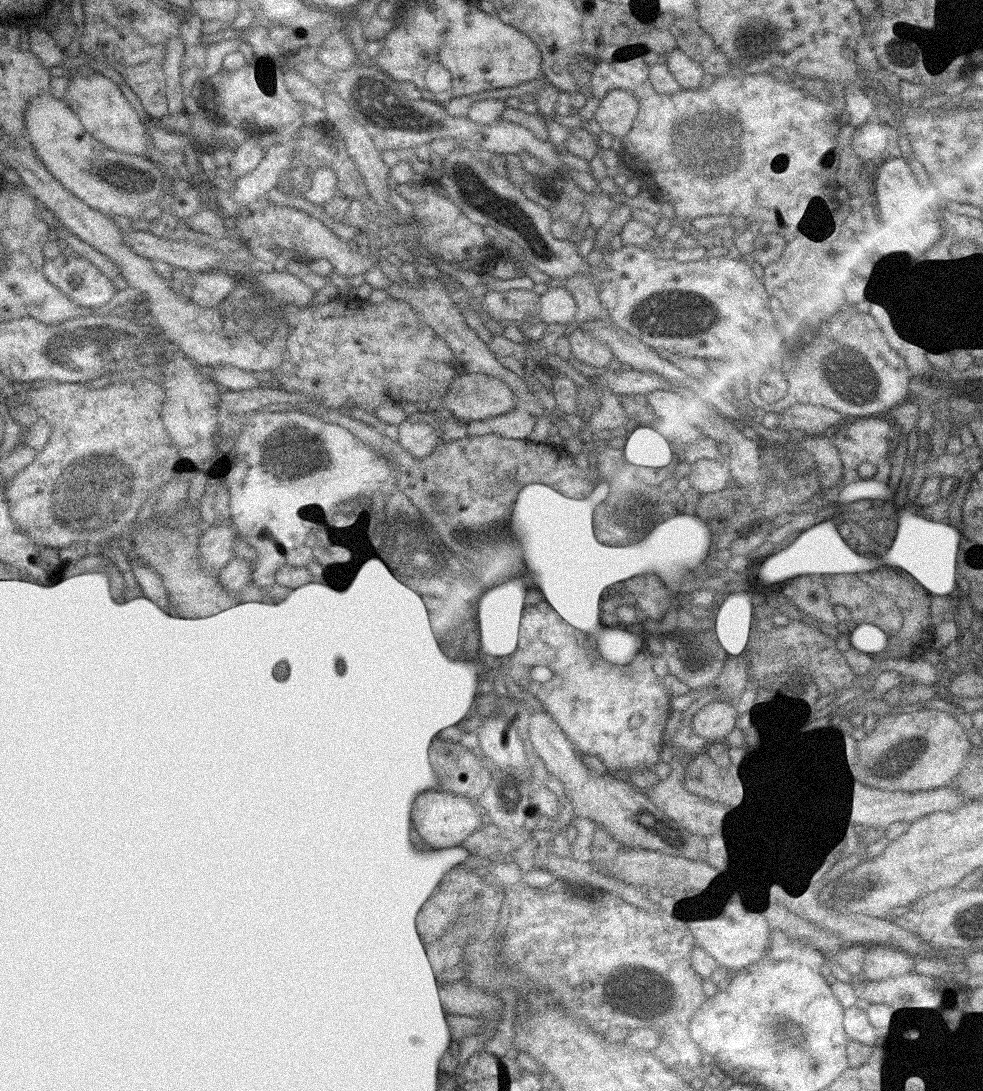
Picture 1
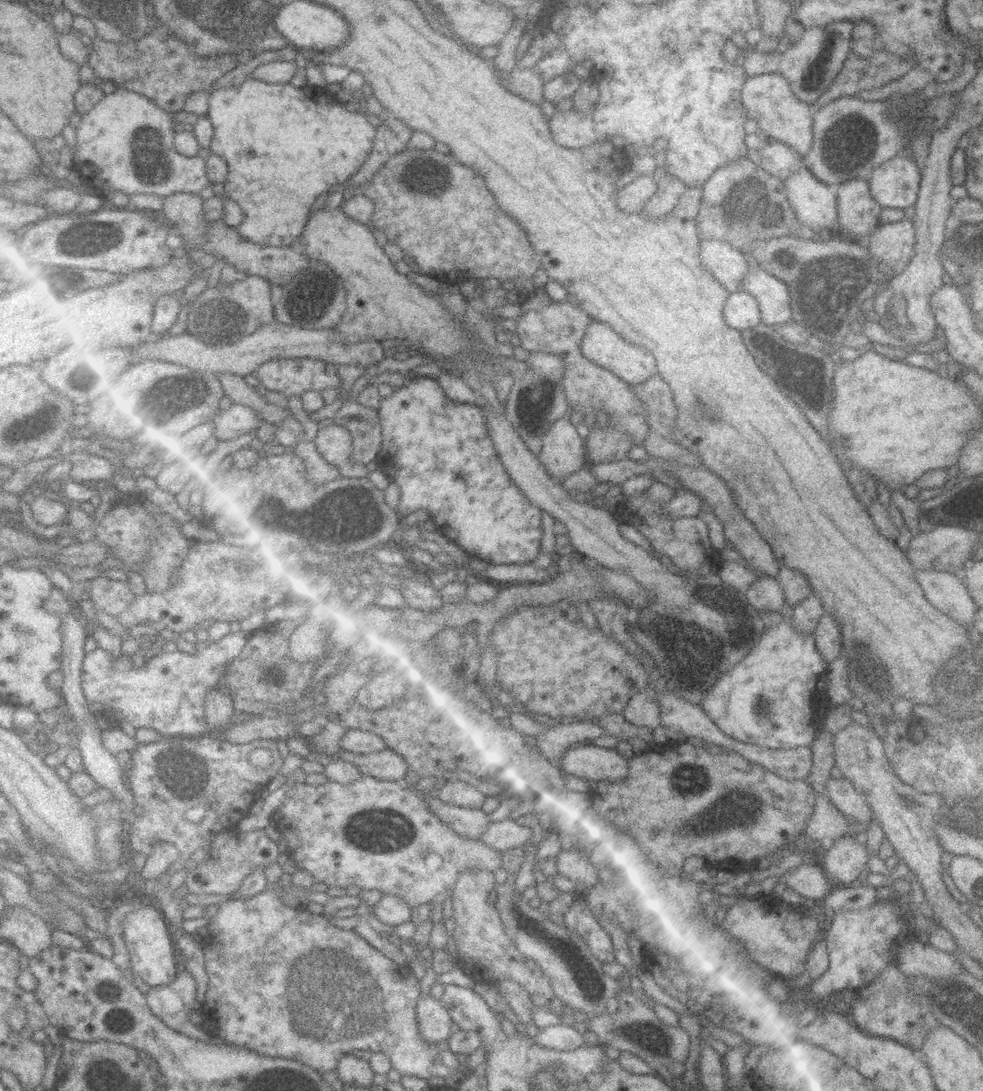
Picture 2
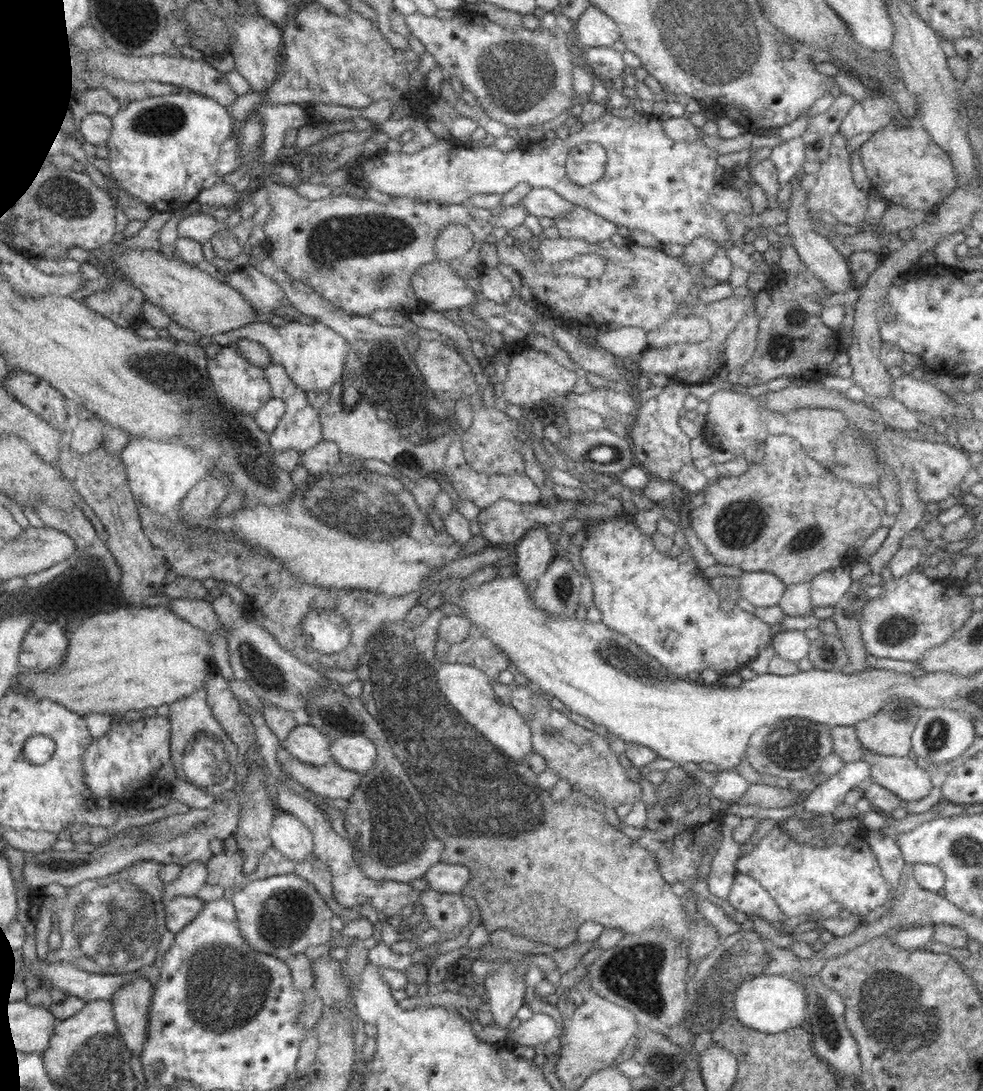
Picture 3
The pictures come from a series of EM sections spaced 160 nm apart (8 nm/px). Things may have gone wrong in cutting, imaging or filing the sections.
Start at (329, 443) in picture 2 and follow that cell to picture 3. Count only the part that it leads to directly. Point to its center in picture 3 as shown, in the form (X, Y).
(763, 589)

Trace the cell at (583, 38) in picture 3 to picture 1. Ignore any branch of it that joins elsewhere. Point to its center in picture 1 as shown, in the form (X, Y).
(616, 114)

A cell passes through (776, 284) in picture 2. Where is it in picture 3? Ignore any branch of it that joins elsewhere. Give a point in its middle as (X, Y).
(311, 746)

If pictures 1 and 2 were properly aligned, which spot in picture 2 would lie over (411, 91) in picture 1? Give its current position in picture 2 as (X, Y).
(630, 1056)

